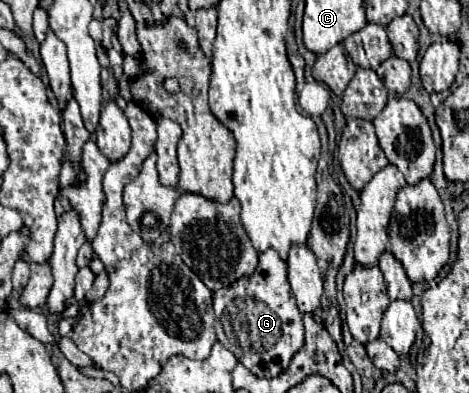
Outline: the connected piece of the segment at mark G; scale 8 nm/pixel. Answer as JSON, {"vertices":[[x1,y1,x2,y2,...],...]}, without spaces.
{"vertices":[[267,249,259,255,259,265,251,277,241,277,231,287,215,291,213,309,219,343,255,377,277,377,277,373,289,367,293,353,305,345,303,315,287,283,287,265,275,249]]}

